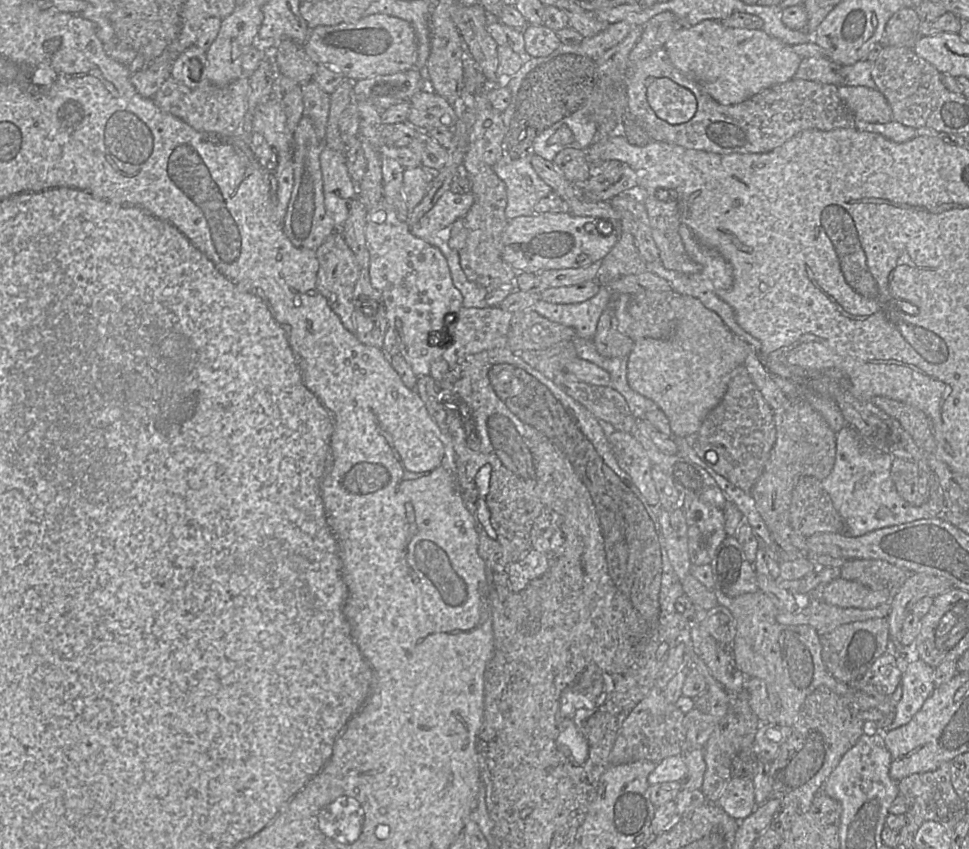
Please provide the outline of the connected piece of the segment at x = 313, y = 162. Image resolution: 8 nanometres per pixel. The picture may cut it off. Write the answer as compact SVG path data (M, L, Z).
M303 116L293 132L293 175L294 185L283 229L289 240L299 248L316 251L327 237L335 231L335 222L325 207L324 187L320 155L325 148L316 135L314 126L307 116Z

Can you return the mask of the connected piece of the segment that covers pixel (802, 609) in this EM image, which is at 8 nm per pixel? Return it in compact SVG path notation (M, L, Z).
M806 599L800 606L789 613L779 613L777 621L784 625L808 625L819 634L829 634L837 627L866 619L887 618L890 602L872 609L841 608L827 604L822 600Z

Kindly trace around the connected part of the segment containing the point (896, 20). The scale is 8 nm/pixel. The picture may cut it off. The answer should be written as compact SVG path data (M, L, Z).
M903 7L886 24L883 45L912 49L919 37L919 18L915 9Z

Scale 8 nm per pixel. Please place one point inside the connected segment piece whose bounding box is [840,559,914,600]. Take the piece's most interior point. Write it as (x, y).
(878, 575)

